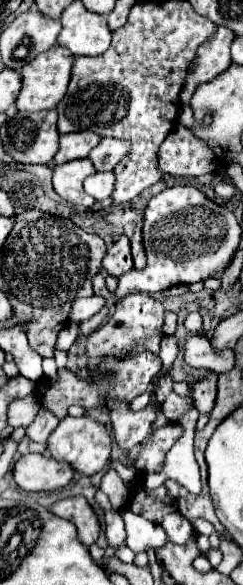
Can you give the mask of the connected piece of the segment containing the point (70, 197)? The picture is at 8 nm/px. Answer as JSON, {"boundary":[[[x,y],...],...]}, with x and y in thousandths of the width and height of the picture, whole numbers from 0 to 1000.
{"boundary":[[[309,272],[259,282],[226,282],[218,285],[218,323],[276,347],[374,354],[391,340],[342,326],[342,309],[374,296],[391,296],[391,285],[366,272]]]}

